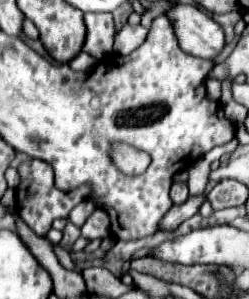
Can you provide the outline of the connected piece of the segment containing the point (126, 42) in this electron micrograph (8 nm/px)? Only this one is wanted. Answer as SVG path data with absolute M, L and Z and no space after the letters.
M125 23L114 37L113 50L119 55L129 55L137 49L147 37L147 29L143 25Z

